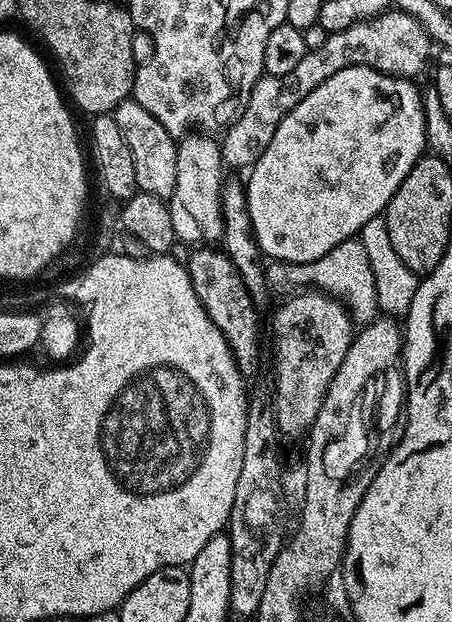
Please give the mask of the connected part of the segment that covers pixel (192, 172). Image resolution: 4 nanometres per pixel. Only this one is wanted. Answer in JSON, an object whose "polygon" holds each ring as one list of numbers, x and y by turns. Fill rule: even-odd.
{"polygon":[[189,131,179,138,176,150,178,176,174,191,166,198,176,241,188,247,215,246,224,236,220,192,226,180,226,166,220,154,220,141,203,131]]}

